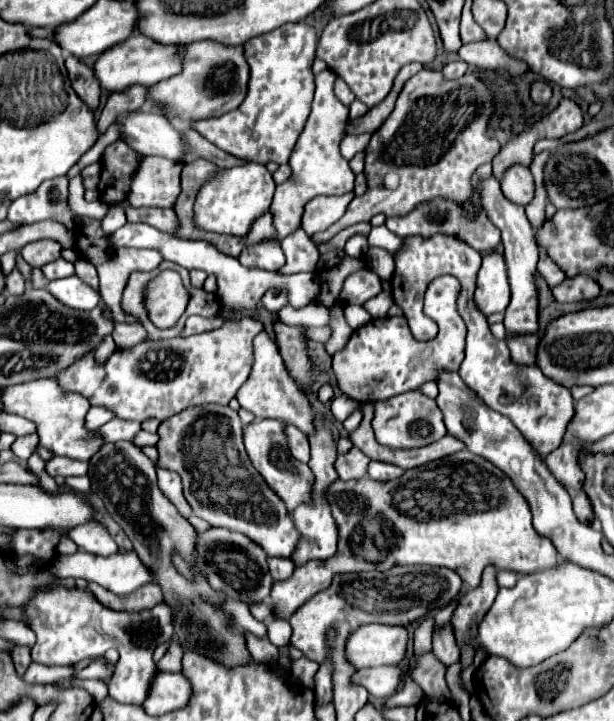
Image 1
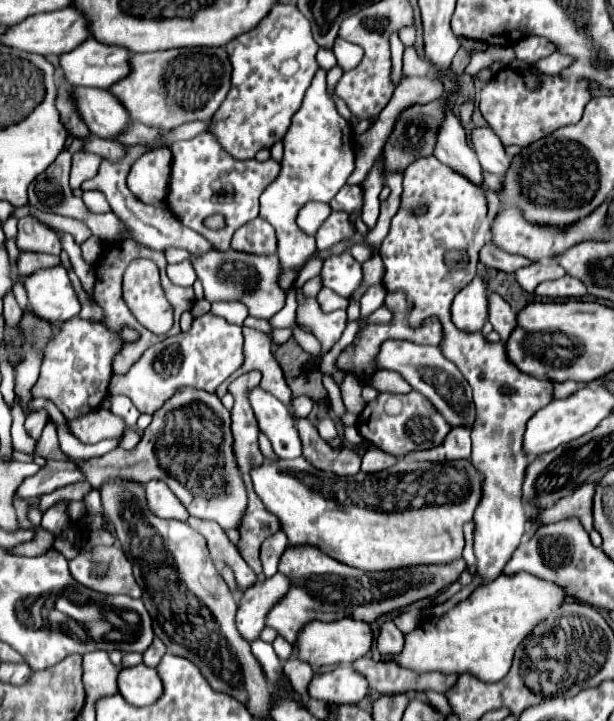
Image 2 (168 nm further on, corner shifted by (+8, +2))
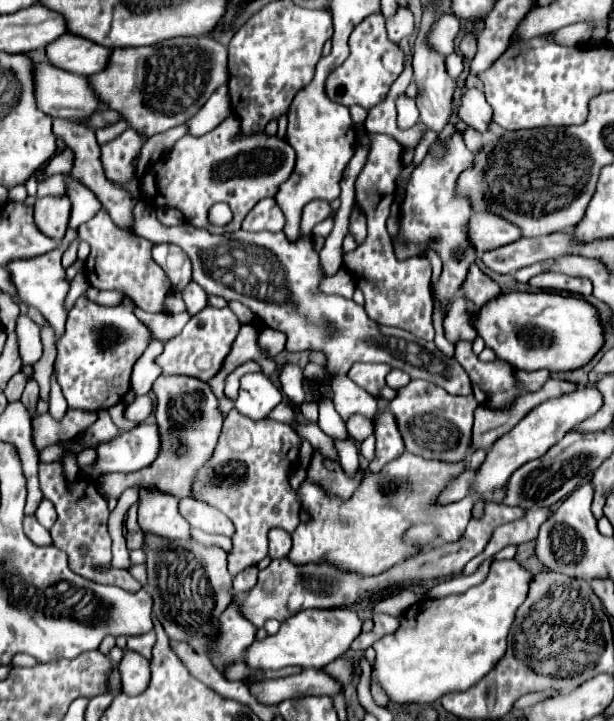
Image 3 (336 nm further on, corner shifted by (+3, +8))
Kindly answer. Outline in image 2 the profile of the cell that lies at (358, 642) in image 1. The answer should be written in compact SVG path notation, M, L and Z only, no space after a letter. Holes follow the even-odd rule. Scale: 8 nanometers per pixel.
M342 618L334 622L320 622L314 620L300 632L300 642L296 642L300 660L308 662L312 668L318 666L332 666L332 664L354 664L358 658L366 656L374 644L374 632L370 624L354 620L354 618Z

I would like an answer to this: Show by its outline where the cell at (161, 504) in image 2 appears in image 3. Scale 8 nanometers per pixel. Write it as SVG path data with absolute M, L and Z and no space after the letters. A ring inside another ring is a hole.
M143 488L139 494L139 526L143 530L143 534L153 534L159 536L163 540L175 542L175 540L189 540L189 524L183 520L183 516L177 510L177 498L169 496L165 492L159 490L147 490Z

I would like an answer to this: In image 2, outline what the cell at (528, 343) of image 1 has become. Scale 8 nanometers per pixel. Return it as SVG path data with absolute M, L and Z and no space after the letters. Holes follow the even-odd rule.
M490 294L490 304L488 304L488 320L494 326L494 330L500 334L500 340L506 342L516 326L516 314L504 302L498 294Z

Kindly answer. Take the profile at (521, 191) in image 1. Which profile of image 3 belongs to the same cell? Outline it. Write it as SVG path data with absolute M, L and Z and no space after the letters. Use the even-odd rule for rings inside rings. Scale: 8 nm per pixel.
M469 88L461 100L457 102L457 116L465 124L477 128L479 132L487 132L487 124L491 122L491 106L485 100L485 94L479 88Z

